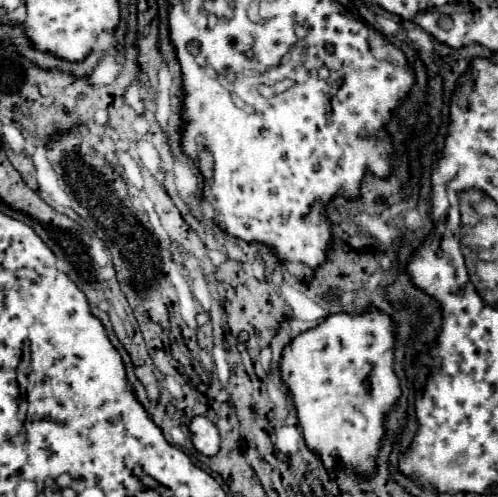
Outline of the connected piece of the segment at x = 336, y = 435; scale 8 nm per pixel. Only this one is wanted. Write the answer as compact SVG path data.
M376 307L362 313L328 315L316 327L296 335L284 349L280 359L280 375L286 383L296 407L306 445L316 453L324 469L336 477L340 469L352 469L360 481L370 481L376 473L376 457L386 433L386 415L396 407L402 395L400 379L394 373L396 323L390 315Z

